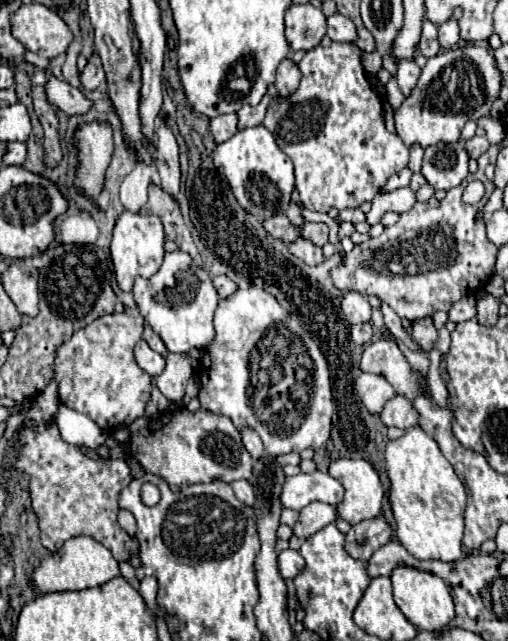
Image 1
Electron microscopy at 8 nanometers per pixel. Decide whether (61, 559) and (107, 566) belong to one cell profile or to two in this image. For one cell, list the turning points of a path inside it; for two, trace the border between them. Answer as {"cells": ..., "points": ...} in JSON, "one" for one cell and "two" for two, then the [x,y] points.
{"cells":"one","points":[[84,561]]}

